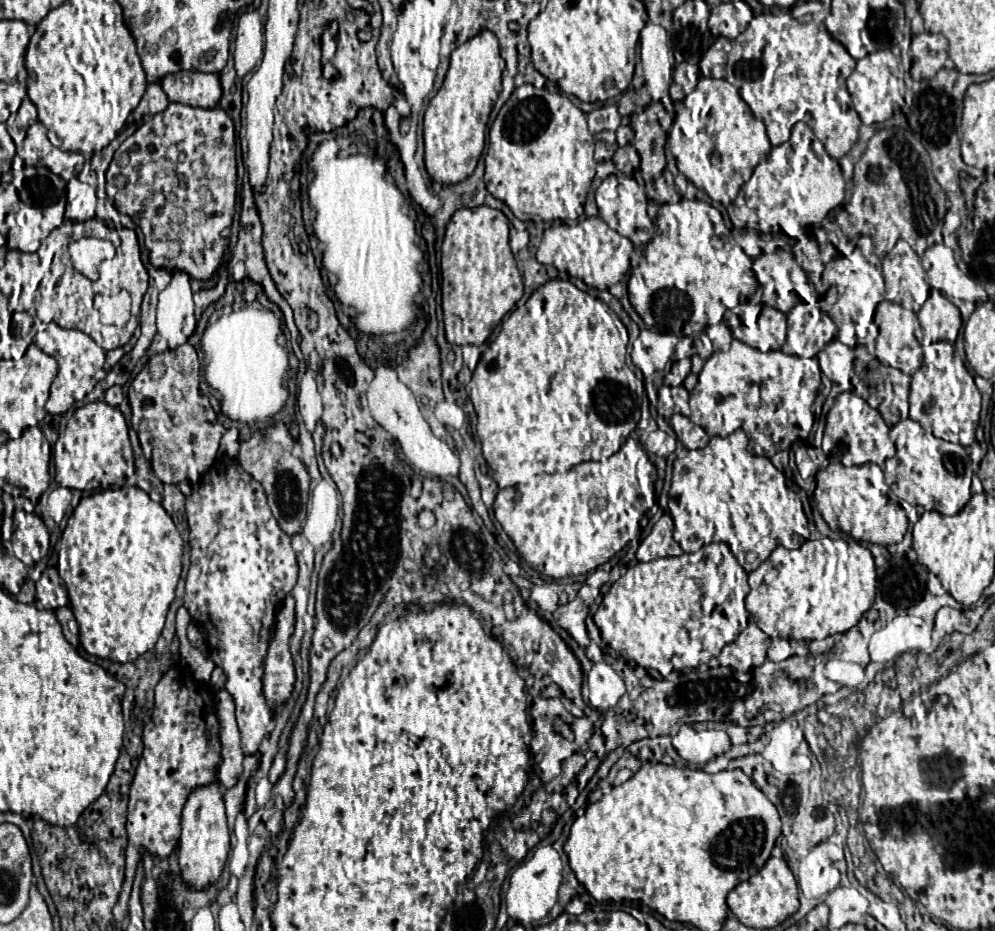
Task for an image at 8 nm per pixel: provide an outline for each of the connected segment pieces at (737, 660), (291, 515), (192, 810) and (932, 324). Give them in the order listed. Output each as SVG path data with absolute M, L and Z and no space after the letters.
M750 621L736 641L722 649L717 659L721 666L730 667L734 672L750 672L765 662L770 645L770 638Z
M280 421L270 425L264 433L252 435L248 441L242 441L238 453L238 463L244 467L246 473L250 473L256 481L262 483L268 495L272 515L288 535L300 533L300 525L306 519L306 503L310 489L310 475L306 471L306 465L292 455L292 447L294 439L290 437L288 427Z
M218 781L208 785L198 785L190 795L182 811L182 835L180 835L180 869L182 877L194 889L204 889L206 885L218 881L222 867L230 851L230 831L224 813L222 787Z
M938 289L930 291L928 301L918 313L918 321L922 329L932 337L932 341L954 343L962 327L958 307L950 299L946 299Z

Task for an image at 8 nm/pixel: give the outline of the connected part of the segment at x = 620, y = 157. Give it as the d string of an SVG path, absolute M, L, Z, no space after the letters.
M630 144L622 149L619 147L613 155L612 161L616 165L616 169L626 175L631 175L640 166L640 157Z

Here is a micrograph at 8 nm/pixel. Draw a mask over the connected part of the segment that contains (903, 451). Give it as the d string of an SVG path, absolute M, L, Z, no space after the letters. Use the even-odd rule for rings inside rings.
M908 418L897 424L890 429L889 434L895 443L896 455L886 460L884 467L880 467L880 469L884 473L884 483L890 487L890 492L899 498L892 499L892 501L898 501L900 507L904 509L904 513L908 517L908 527L910 515L902 503L908 503L914 507L914 511L916 511L914 523L920 518L916 506L924 507L926 511L938 511L942 515L956 515L972 497L972 493L970 493L972 467L970 467L968 453L964 451L962 445L954 445L950 441L938 439L938 437L926 433L912 419ZM897 470L900 470L903 484L897 480Z

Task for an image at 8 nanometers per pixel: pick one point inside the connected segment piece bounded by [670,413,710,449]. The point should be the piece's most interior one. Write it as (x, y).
(694, 437)

